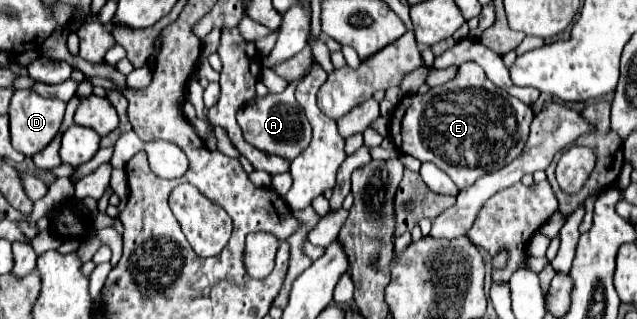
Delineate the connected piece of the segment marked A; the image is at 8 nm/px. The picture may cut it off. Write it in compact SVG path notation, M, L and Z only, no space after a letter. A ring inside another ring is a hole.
M308 74L290 83L282 93L268 93L266 97L254 97L237 113L237 121L240 125L244 138L251 145L266 153L282 155L286 159L294 159L302 149L308 147L312 129L308 119L304 117L302 107L294 99L294 89Z

